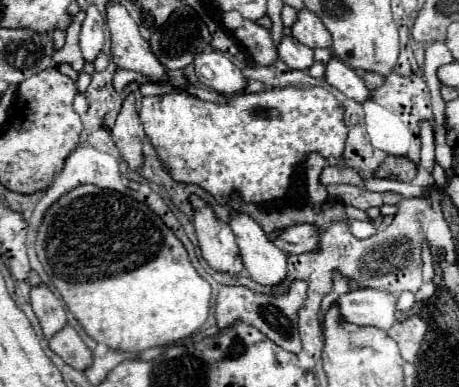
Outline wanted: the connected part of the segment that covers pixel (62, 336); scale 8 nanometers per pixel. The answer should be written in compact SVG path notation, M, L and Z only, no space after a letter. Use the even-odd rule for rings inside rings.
M64 326L50 338L50 350L56 352L64 362L68 362L68 366L76 370L84 370L92 364L92 352L72 326Z

